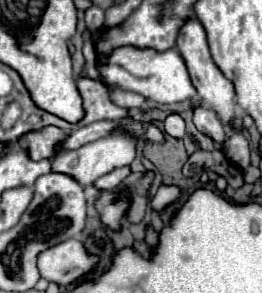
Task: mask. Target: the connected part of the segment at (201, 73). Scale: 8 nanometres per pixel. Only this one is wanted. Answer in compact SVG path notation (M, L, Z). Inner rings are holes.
M187 20L187 24L181 28L181 34L177 38L177 50L181 52L187 70L191 74L193 86L197 88L197 94L201 98L201 104L209 110L215 110L217 118L223 124L229 124L235 120L235 90L233 84L223 76L223 72L215 66L211 54L209 54L209 46L207 46L207 36L205 36L205 28L201 26L199 20Z

